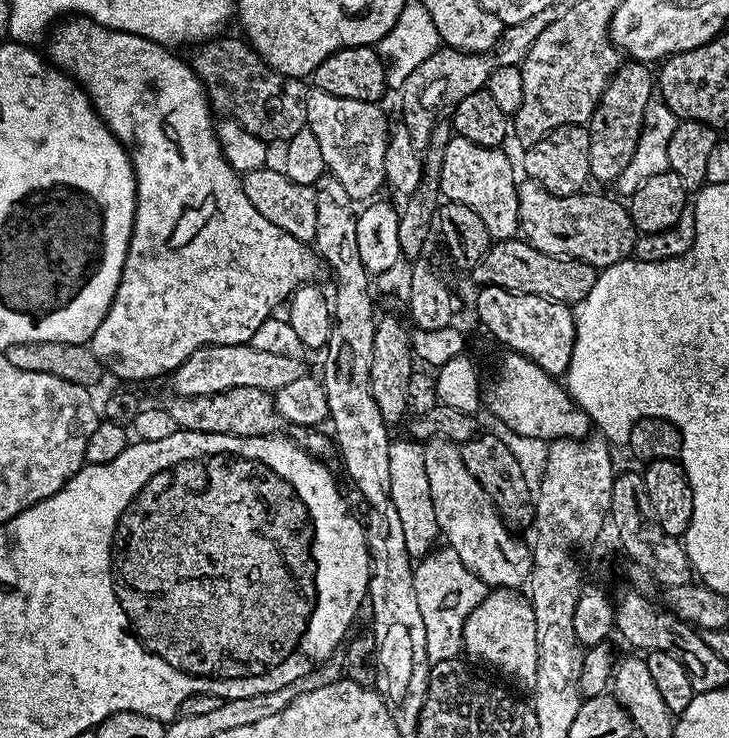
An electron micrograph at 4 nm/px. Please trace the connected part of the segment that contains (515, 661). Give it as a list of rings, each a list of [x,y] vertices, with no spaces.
[[[498,588],[489,591],[484,599],[477,604],[476,609],[466,618],[464,623],[464,647],[465,653],[469,652],[476,660],[497,668],[504,676],[509,676],[516,684],[535,685],[538,674],[538,638],[536,637],[536,623],[534,622],[534,610],[527,599],[520,597],[516,590]]]

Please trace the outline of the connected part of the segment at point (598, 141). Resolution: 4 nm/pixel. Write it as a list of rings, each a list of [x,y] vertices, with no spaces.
[[[624,62],[608,80],[602,98],[587,122],[590,134],[591,179],[614,182],[630,166],[634,150],[638,150],[638,138],[644,128],[646,106],[654,98],[654,72],[644,62]]]

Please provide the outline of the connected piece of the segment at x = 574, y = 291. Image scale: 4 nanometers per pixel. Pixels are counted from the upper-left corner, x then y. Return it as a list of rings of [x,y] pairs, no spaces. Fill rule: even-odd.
[[[523,238],[498,240],[486,250],[482,262],[470,270],[470,276],[476,286],[489,284],[502,290],[521,292],[527,296],[537,296],[553,300],[559,304],[575,306],[590,294],[598,275],[598,269],[581,260],[559,260],[557,256],[542,254],[534,246],[530,246]]]

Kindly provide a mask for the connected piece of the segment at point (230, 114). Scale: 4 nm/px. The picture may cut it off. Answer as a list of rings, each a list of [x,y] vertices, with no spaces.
[[[224,34],[203,41],[196,50],[190,56],[190,63],[217,117],[238,122],[238,126],[250,130],[250,134],[265,142],[287,142],[305,127],[310,88],[303,79],[271,68],[243,38],[235,40]]]

